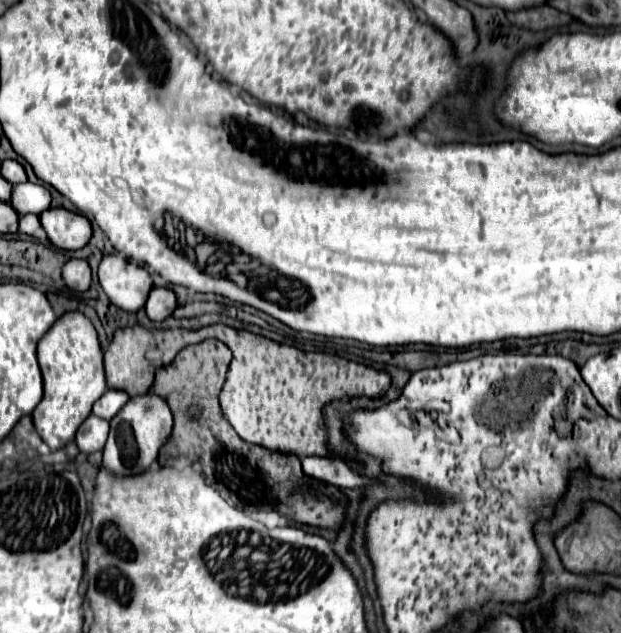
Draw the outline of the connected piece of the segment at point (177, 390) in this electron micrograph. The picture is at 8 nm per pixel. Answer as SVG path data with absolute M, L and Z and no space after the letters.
M205 339L197 345L187 345L183 351L177 353L177 357L167 367L157 369L155 381L149 391L159 397L165 397L173 411L173 433L161 449L159 465L165 465L165 451L169 455L183 453L189 459L193 453L193 459L197 457L197 461L203 465L203 473L211 481L211 485L225 499L237 505L237 471L241 469L241 461L233 461L233 457L297 457L297 455L291 453L287 455L265 449L261 445L245 443L223 417L219 393L227 375L229 361L231 351L227 349L225 343L217 339Z

